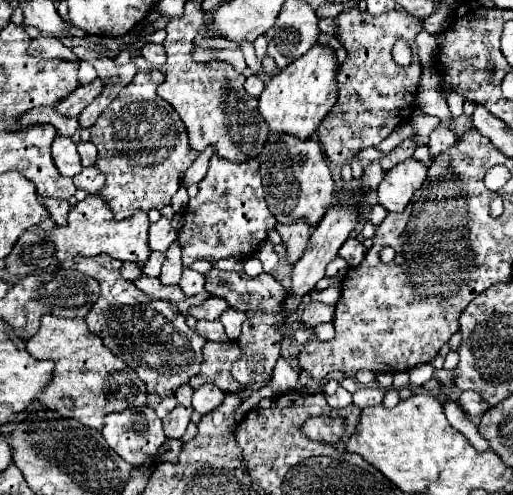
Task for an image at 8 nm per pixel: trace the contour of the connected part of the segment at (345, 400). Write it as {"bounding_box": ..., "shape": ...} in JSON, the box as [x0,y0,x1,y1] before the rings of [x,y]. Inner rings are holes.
{"bounding_box":[328,387,352,409],"shape":[[[338,387],[336,395],[328,397],[328,405],[334,407],[334,409],[340,409],[340,407],[348,407],[352,403],[352,395],[344,389],[344,387]]]}

